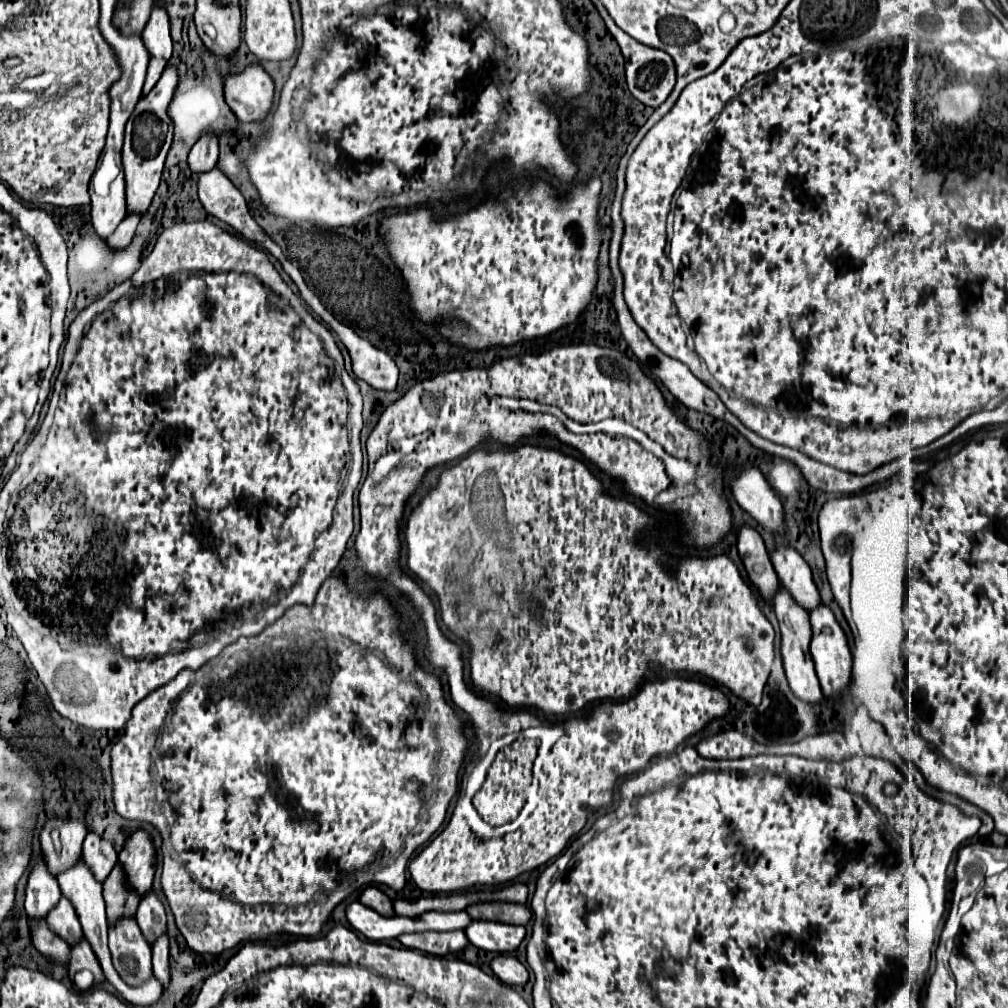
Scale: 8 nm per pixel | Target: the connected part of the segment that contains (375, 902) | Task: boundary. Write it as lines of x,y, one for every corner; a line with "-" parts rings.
368,887
362,895
360,895
360,903
374,909
376,913
384,915
384,917
394,917
394,907
392,907
392,899
388,895
384,895
380,889
376,887

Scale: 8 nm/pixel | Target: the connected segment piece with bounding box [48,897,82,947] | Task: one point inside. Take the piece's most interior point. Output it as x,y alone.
63,920

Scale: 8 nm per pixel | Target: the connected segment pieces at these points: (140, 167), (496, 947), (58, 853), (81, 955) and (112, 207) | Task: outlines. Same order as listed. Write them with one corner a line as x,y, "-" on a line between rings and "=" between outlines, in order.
172,65
166,67
160,81
154,85
154,89
142,97
130,115
126,123
126,137
124,137
124,149
122,149
122,163
126,173
126,203
128,211
136,211
136,215
144,215
156,195
156,189
160,185
160,175
164,167
166,153
172,143
172,121
168,117
168,103
174,97
174,89
178,85
178,73
=
472,921
466,927
468,941
484,951
492,953
512,953
518,949
526,935
526,929
520,925
492,923
492,921
=
50,819
42,833
40,843
44,851
44,861
52,877
66,871
76,859
82,859
82,841
86,835
86,827
76,819
=
82,939
78,945
72,947
72,957
70,957
70,965
68,965
70,977
74,977
74,973
78,973
82,969
90,969
94,973
96,985
104,983
104,973
100,969
100,963
98,963
98,959
96,959
96,955
90,949
90,945
88,945
86,939
=
116,197
112,199
94,199
92,203
92,211
90,211
90,221
92,227
96,231
96,235
100,239
108,239
108,235
112,235
112,231
120,225
120,219
124,219
126,215
126,203
124,197

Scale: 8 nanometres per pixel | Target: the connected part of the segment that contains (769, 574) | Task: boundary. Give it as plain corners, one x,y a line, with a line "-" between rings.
742,527
738,533
738,553
746,567
750,583
758,589
758,595
772,605
772,597
780,589
780,581
776,577
776,571
772,567
770,555
764,547
762,537
752,527

